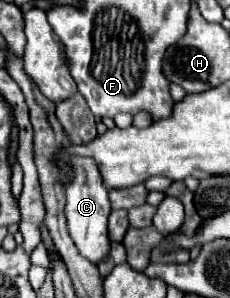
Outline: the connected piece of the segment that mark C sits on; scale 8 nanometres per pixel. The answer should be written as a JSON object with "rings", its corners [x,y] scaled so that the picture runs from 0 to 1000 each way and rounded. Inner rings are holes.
{"rings":[[[322,527],[313,534],[330,587],[322,607],[287,628],[287,742],[296,742],[296,775],[339,829],[348,856],[400,876],[409,889],[478,856],[478,795],[470,795],[470,721],[478,721],[478,668],[470,668],[470,634],[443,614],[443,594],[417,567],[409,534],[374,527]]]}

